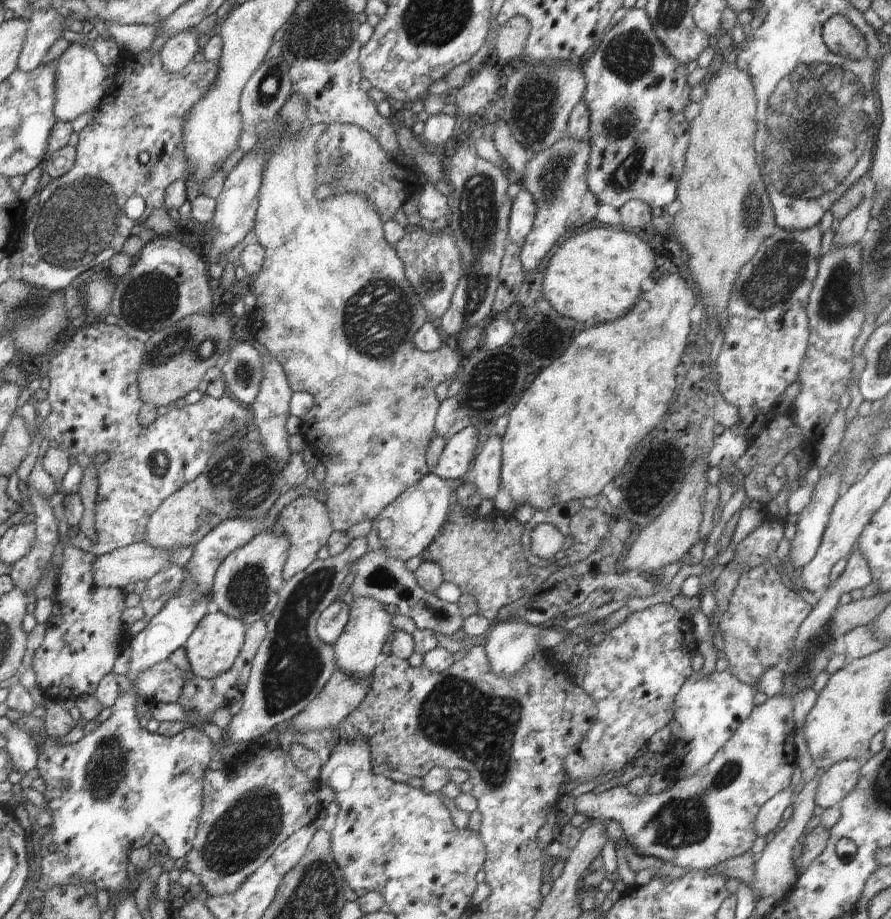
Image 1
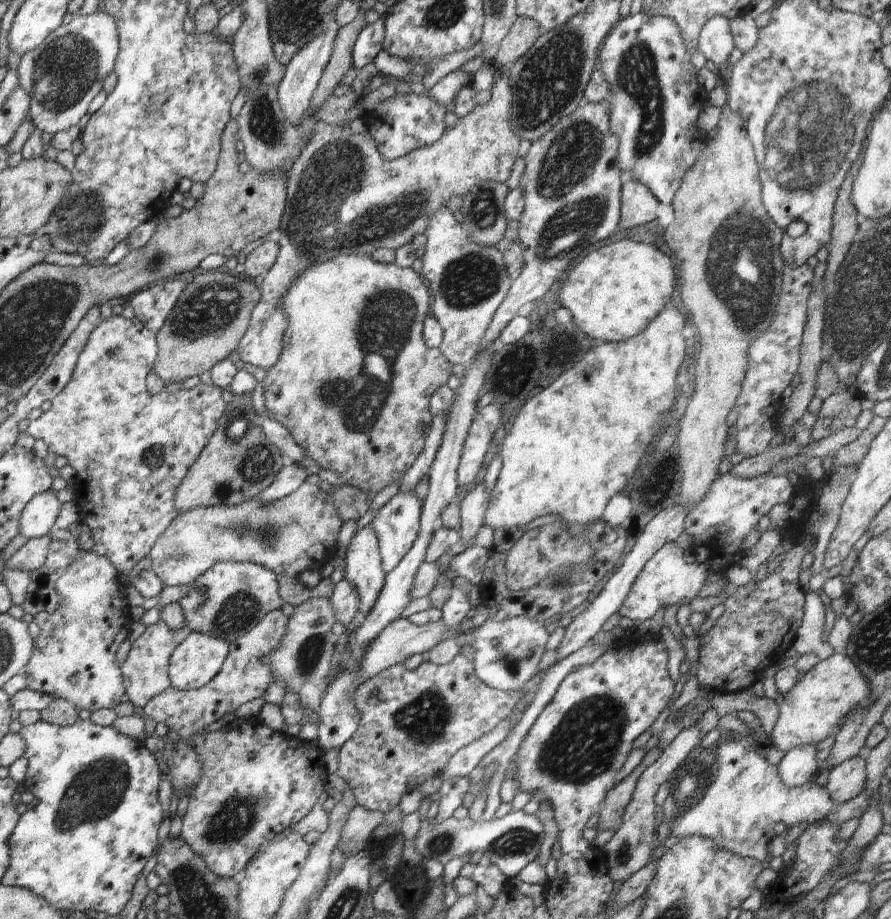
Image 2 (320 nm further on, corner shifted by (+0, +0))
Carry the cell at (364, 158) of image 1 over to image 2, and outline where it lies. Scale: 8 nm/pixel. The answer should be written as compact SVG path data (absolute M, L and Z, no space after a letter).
M497 75L490 92L491 97L486 104L476 105L466 116L459 118L455 126L446 127L438 142L414 149L391 161L382 158L368 132L353 134L348 126L332 126L323 120L315 122L313 135L295 160L286 182L287 195L280 226L268 236L269 241L274 241L279 246L279 253L274 266L265 274L259 287L261 299L252 310L246 334L235 350L240 360L255 364L265 371L276 364L289 325L283 307L283 296L308 267L326 263L340 255L370 256L378 249L395 251L411 243L416 234L422 234L433 213L446 207L452 197L463 198L480 181L504 183L510 178L513 161L518 158L521 138L512 130L512 91L509 78L498 78Z

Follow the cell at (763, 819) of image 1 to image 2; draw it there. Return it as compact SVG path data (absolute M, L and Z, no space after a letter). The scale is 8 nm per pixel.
M805 744L789 750L779 765L779 777L789 787L797 787L813 780L818 773L816 745Z

